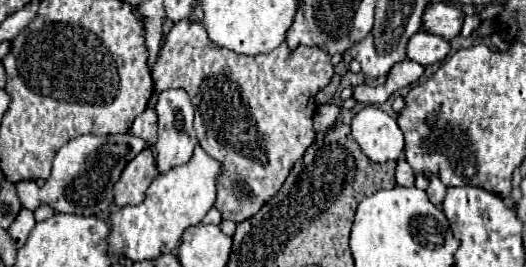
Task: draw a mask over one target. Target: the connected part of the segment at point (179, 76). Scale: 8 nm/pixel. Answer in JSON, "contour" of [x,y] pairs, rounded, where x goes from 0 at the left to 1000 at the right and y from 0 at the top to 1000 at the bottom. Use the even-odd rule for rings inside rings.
{"contour":[[[352,67],[329,82],[314,172],[306,187],[302,232],[291,255],[291,330],[298,345],[325,322],[356,337],[371,404],[371,494],[378,517],[378,547],[424,614],[409,757],[409,779],[420,794],[424,824],[462,831],[530,719],[557,614],[580,577],[580,562],[599,524],[599,352],[625,315],[633,277],[637,255],[629,240],[629,210],[603,172],[568,165],[561,187],[553,187],[546,157],[538,157],[511,202],[458,210],[432,180],[409,172],[394,142],[394,112],[386,112],[382,75]]]}

